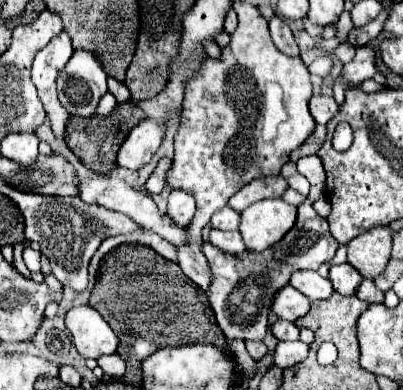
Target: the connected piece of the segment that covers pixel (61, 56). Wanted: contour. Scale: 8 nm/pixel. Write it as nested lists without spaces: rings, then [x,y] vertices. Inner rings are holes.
[[[62,31],[44,49],[38,51],[34,65],[32,65],[32,81],[38,89],[38,97],[44,103],[52,129],[58,137],[64,137],[66,123],[68,123],[68,111],[58,101],[56,77],[66,65],[66,61],[70,59],[70,53],[74,53],[70,35]]]

